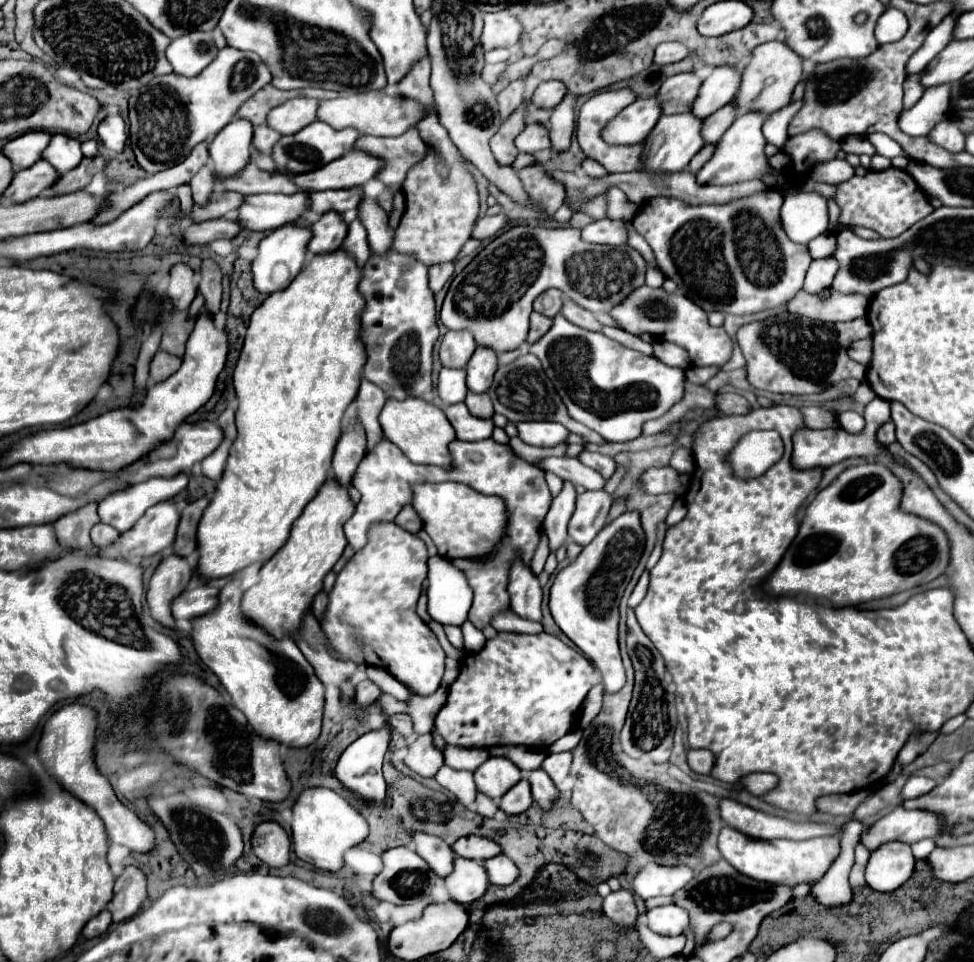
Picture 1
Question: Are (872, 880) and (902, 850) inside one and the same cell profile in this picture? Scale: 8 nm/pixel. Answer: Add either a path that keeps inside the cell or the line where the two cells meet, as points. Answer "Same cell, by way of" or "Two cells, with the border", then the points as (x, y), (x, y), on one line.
Same cell, by way of (886, 863)

